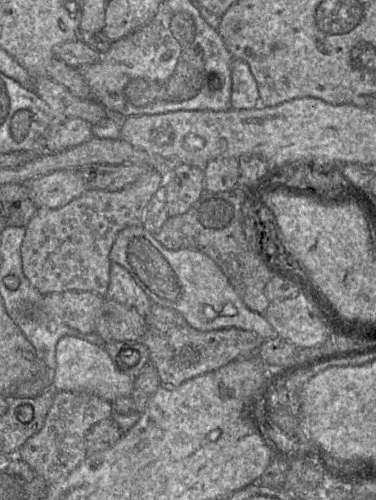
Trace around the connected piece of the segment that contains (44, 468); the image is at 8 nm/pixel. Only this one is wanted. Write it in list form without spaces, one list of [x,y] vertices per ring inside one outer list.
[[[55,392],[41,430],[27,439],[16,455],[52,484],[84,461],[88,455],[85,444],[87,431],[96,423],[111,418],[112,414],[111,402],[90,392]]]

